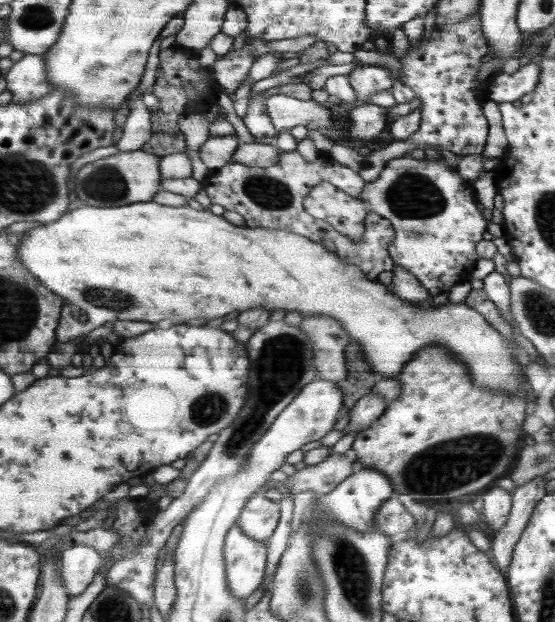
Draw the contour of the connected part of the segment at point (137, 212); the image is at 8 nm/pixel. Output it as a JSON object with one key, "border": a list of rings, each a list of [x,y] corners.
{"border":[[[154,201],[148,202],[137,202],[134,204],[127,205],[114,205],[102,208],[96,208],[94,206],[80,206],[78,210],[72,210],[72,212],[66,212],[60,220],[55,220],[51,223],[40,224],[40,226],[30,226],[30,230],[24,232],[24,238],[20,241],[20,250],[16,251],[18,260],[24,264],[24,268],[42,284],[46,286],[50,292],[54,292],[56,296],[80,306],[84,310],[84,314],[88,314],[88,321],[86,321],[86,330],[90,328],[98,328],[103,326],[105,322],[115,322],[116,320],[146,320],[146,322],[160,322],[160,320],[166,320],[174,314],[180,314],[184,316],[182,322],[188,322],[192,318],[218,318],[218,316],[224,316],[224,314],[230,314],[230,312],[242,312],[242,310],[248,310],[248,308],[254,308],[254,306],[264,306],[266,309],[271,311],[277,309],[283,309],[285,312],[288,311],[300,311],[303,317],[308,315],[314,315],[314,313],[320,313],[320,315],[330,315],[340,321],[340,327],[346,329],[350,333],[351,342],[357,342],[363,349],[365,354],[365,361],[368,361],[369,366],[373,369],[373,372],[380,374],[382,377],[398,377],[398,375],[406,367],[407,363],[415,359],[417,352],[423,351],[423,348],[428,346],[441,346],[445,350],[449,350],[453,356],[465,362],[469,366],[469,372],[472,376],[476,374],[476,378],[473,380],[480,380],[480,384],[488,386],[488,388],[502,388],[502,391],[514,392],[519,390],[523,386],[523,382],[528,382],[523,372],[524,368],[518,368],[518,362],[512,358],[512,352],[508,346],[504,346],[502,342],[502,334],[498,334],[498,330],[494,330],[494,327],[490,328],[486,324],[486,320],[482,318],[482,314],[478,314],[474,308],[464,304],[452,304],[446,303],[435,307],[431,301],[424,302],[423,304],[410,304],[406,300],[402,300],[400,296],[396,296],[394,292],[389,290],[387,286],[376,282],[375,277],[363,273],[358,266],[352,266],[352,264],[344,264],[344,260],[340,260],[340,256],[336,252],[328,250],[323,244],[316,244],[304,236],[298,234],[292,234],[292,232],[286,232],[286,230],[280,230],[280,232],[268,232],[266,228],[240,228],[240,226],[232,226],[230,222],[226,222],[224,218],[220,216],[214,216],[210,212],[198,212],[198,210],[192,210],[192,207],[186,205],[182,206],[164,206]]]}

